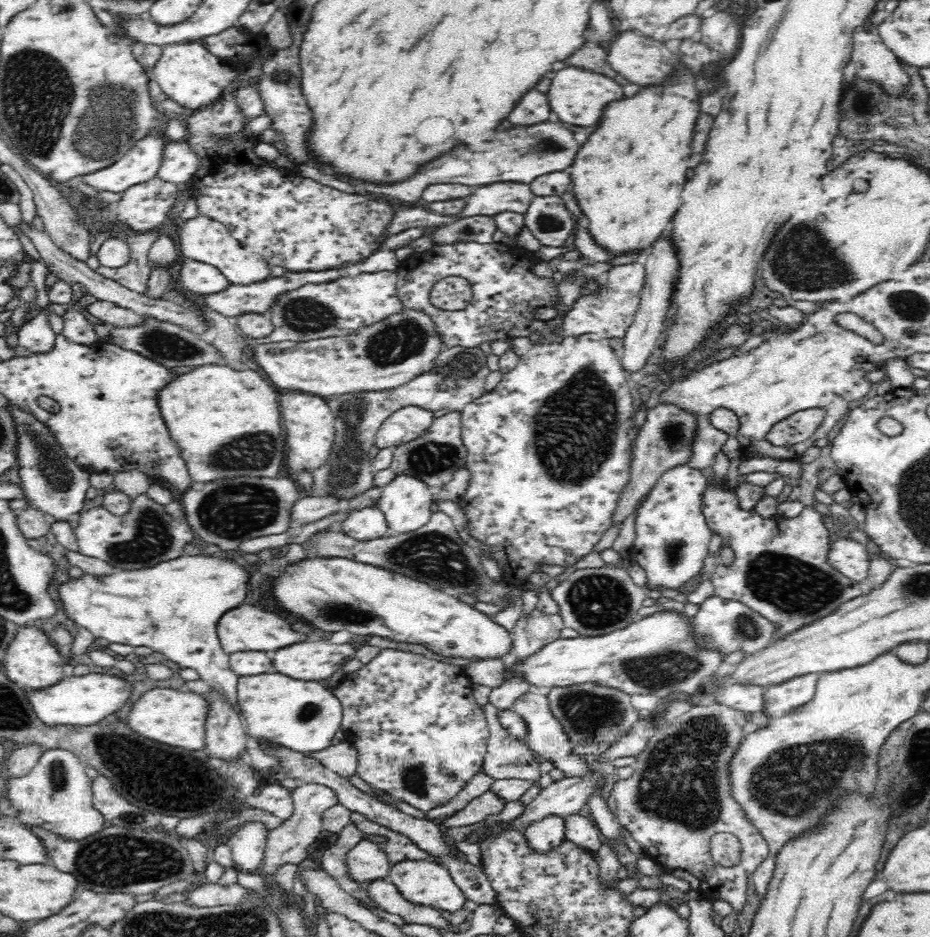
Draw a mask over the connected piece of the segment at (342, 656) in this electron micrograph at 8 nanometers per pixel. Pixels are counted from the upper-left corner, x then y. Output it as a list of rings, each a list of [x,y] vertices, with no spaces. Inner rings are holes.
[[[302,642],[282,648],[274,656],[276,672],[294,680],[320,681],[328,679],[347,660],[355,657],[356,649],[350,643]],[[330,648],[330,652],[328,652]]]

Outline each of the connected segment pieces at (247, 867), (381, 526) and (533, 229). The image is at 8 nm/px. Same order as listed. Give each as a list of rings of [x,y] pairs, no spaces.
[[[243,822],[228,841],[234,867],[240,872],[256,873],[264,860],[270,829],[264,822]]]
[[[377,507],[351,512],[339,529],[360,540],[387,537],[391,533],[386,515]]]
[[[535,196],[523,214],[523,226],[544,246],[564,246],[574,230],[574,216],[560,196]]]

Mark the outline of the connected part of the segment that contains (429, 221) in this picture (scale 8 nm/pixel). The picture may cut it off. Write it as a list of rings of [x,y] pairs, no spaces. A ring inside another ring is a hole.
[[[421,207],[411,208],[411,209],[401,209],[396,212],[390,228],[388,228],[388,234],[386,238],[392,233],[397,233],[398,231],[406,230],[412,227],[426,227],[428,229],[437,227],[438,225],[450,224],[455,221],[454,216],[440,215],[432,211],[426,211]]]

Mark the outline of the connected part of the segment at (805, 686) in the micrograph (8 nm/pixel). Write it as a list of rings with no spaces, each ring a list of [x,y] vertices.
[[[812,673],[792,680],[780,686],[766,687],[764,699],[766,699],[766,714],[770,717],[782,716],[795,708],[808,704],[816,694],[816,684],[821,673]]]

